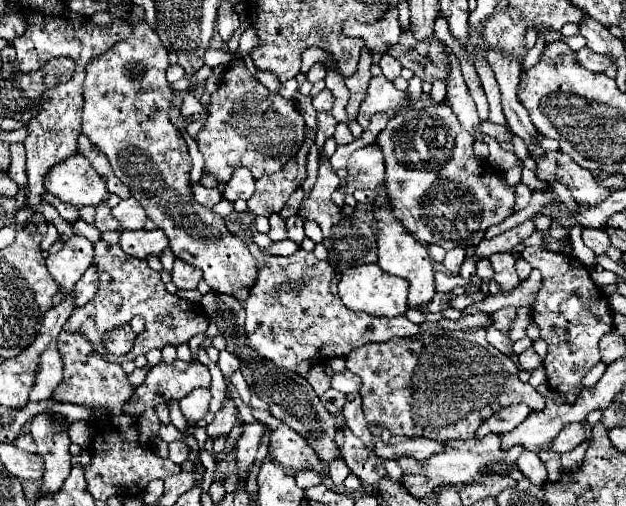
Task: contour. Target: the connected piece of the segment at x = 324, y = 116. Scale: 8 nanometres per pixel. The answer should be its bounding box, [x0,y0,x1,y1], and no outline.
[315,111,338,149]

